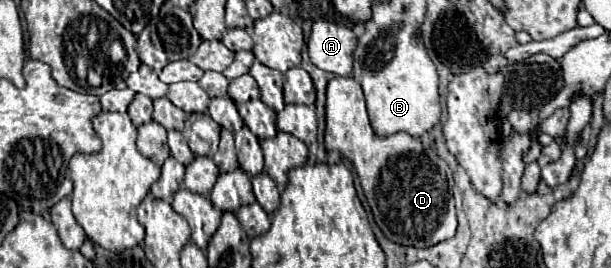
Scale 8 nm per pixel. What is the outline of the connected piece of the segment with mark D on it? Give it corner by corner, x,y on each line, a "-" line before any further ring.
333,77
327,85
327,129
325,129
325,147
327,151
339,151
345,159
349,159
357,171
357,177
363,187
363,195
371,207
375,223
379,229
397,245
413,245
413,247
429,247
437,245
445,239
451,239
457,233
457,213
451,185
451,169
445,161
429,161
425,147
419,139
397,133
389,137
377,137
369,125
365,97
361,85
353,77

